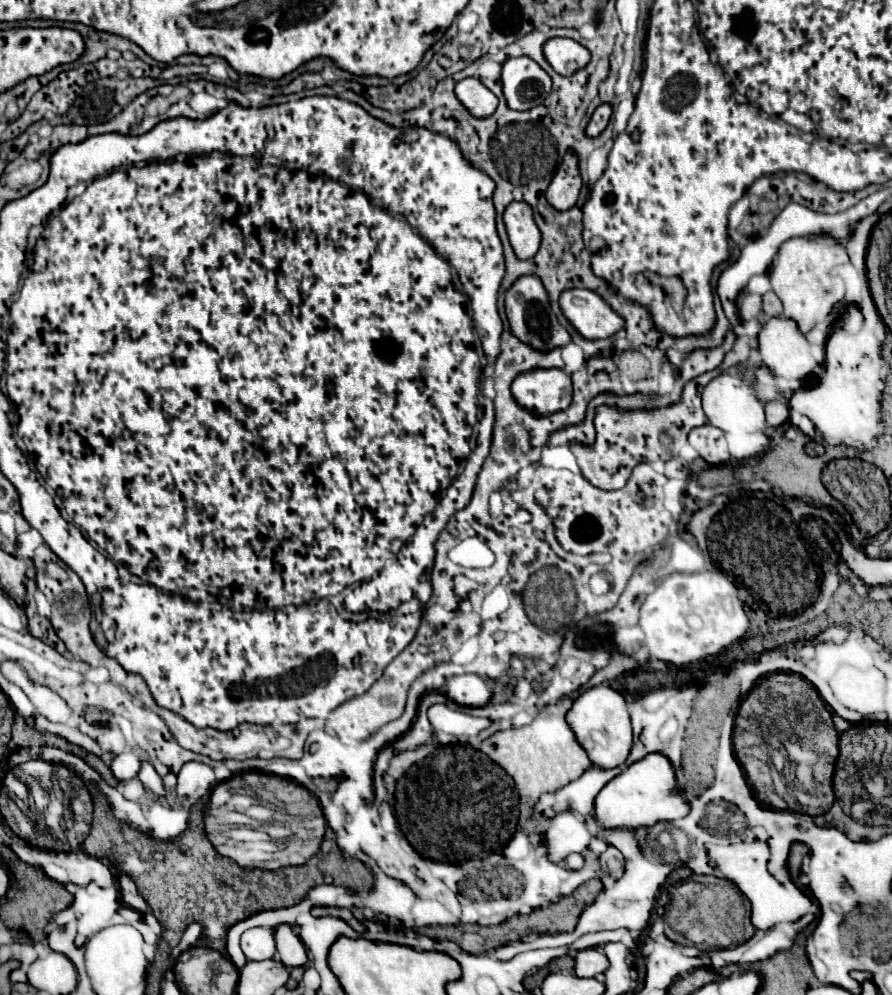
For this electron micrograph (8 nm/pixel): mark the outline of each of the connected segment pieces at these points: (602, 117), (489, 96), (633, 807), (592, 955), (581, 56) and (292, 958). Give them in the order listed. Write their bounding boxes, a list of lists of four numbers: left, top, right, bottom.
[[586,104,612,136],[454,78,498,118],[594,752,690,830],[576,948,608,978],[544,38,590,76],[274,924,308,968]]

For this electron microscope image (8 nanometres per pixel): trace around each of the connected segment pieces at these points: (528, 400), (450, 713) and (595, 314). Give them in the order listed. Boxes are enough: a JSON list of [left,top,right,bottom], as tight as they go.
[[512,368,572,416],[428,704,490,738],[560,288,624,340]]

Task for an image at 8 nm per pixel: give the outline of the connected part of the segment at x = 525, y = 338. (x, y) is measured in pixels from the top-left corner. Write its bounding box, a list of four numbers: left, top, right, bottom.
[506,274,572,350]

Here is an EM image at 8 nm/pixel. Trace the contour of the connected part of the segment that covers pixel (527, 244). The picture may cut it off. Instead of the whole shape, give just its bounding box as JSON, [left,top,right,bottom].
[504,202,540,258]

